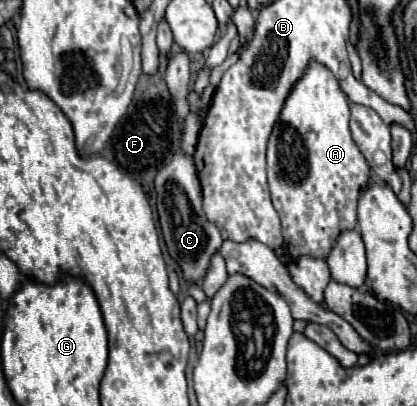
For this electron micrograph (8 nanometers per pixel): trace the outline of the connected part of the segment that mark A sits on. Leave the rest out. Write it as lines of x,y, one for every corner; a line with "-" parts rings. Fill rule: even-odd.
309,63
307,65
307,71
295,81
295,87
289,91
287,99
285,99
285,105
279,113
279,119
273,127
273,133
269,137
269,145
267,145
267,181
269,181
269,191
271,191
271,199
273,199
273,205
281,217
281,227
283,227
283,249
289,257
301,257
301,255
311,255
311,257
327,257
335,239
339,237
341,231
345,229
353,229
355,223
357,223
357,199
359,199
359,189
367,185
369,181
369,165
363,157
363,153
359,151
357,143
353,141
351,137
351,129
349,129
349,101
347,101
347,95
343,95
343,89
339,87
335,75
331,75
331,71
327,67
323,67
321,63

